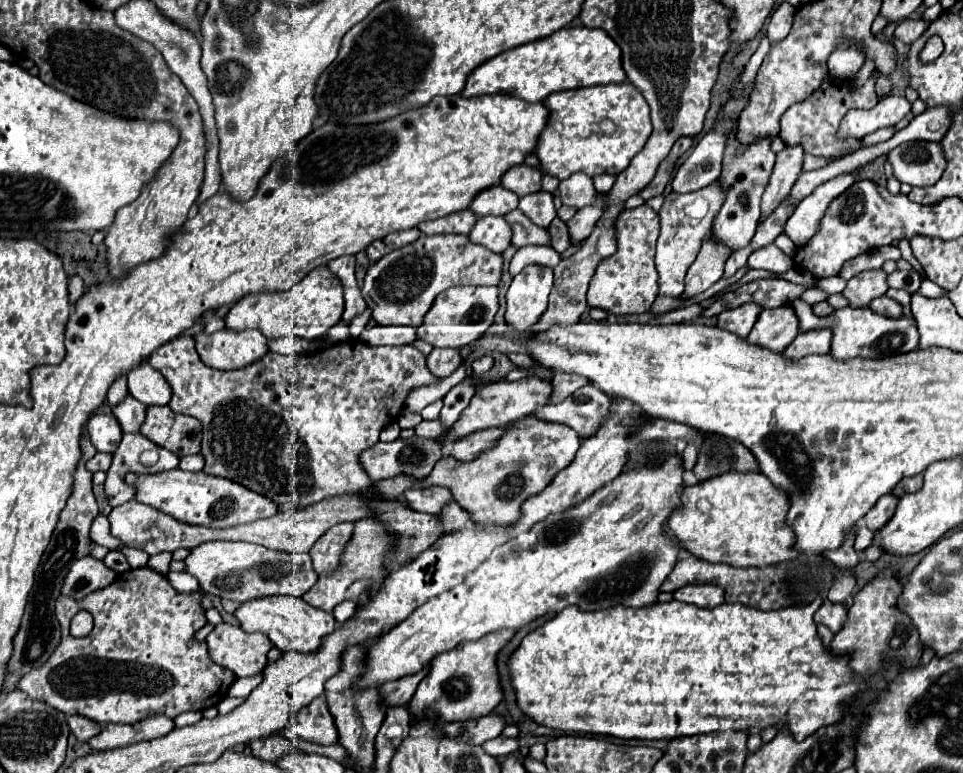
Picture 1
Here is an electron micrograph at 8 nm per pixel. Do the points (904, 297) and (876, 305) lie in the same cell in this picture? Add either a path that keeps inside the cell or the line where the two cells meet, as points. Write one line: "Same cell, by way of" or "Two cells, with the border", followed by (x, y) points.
Two cells, with the border (885, 295), (888, 296), (888, 298), (892, 298), (892, 300), (899, 302), (902, 305), (904, 316)

